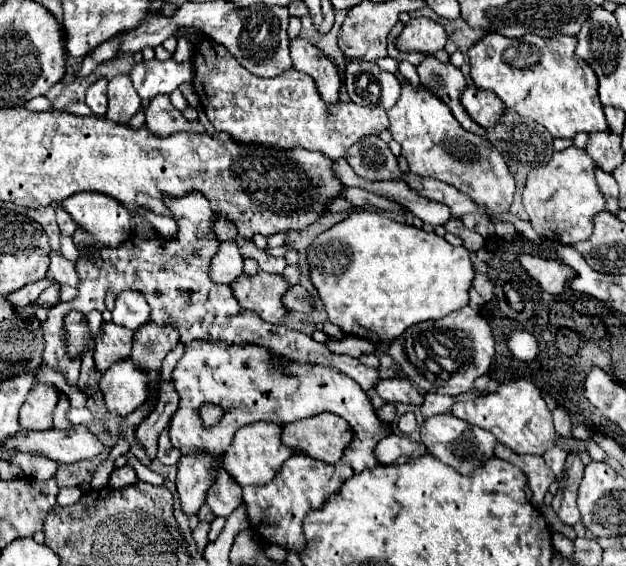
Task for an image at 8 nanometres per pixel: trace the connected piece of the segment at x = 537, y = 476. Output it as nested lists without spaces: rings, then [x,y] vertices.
[[[496,444],[494,456],[500,458],[500,460],[516,464],[528,476],[528,484],[530,484],[530,490],[534,494],[532,496],[532,504],[536,508],[540,508],[542,500],[544,500],[544,494],[548,492],[550,484],[556,478],[552,474],[552,470],[548,470],[544,458],[542,456],[522,456],[522,454],[516,454],[514,450],[508,450],[504,444]]]

